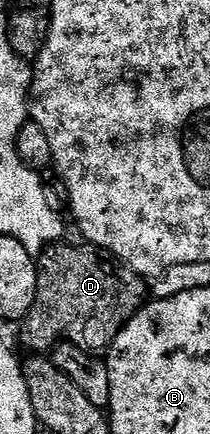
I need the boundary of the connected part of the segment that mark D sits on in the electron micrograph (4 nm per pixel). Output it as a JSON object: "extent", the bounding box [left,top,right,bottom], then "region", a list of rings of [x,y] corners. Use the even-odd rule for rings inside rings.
{"extent":[18,242,149,354],"region":[[[60,242],[44,247],[43,253],[38,253],[37,267],[39,269],[39,277],[37,278],[37,294],[35,295],[35,301],[33,306],[29,310],[29,314],[18,325],[19,328],[19,340],[28,348],[28,353],[31,354],[47,354],[54,349],[55,345],[60,341],[76,344],[81,350],[90,352],[92,354],[102,353],[104,350],[110,349],[111,344],[117,338],[117,334],[123,329],[127,323],[131,321],[136,314],[143,309],[143,305],[148,303],[149,300],[149,284],[144,277],[138,276],[132,268],[127,267],[125,264],[119,263],[114,256],[86,243],[78,242],[79,244],[67,244],[68,242]]]}

